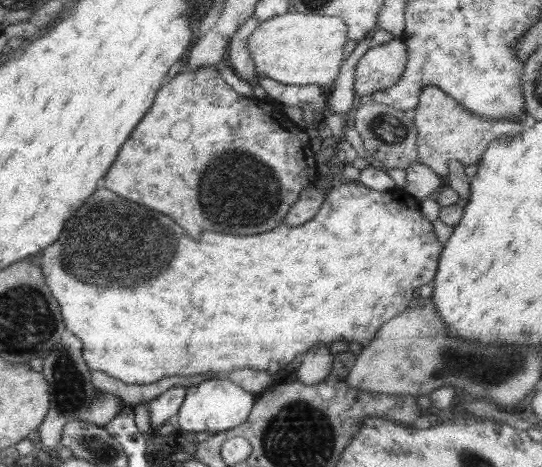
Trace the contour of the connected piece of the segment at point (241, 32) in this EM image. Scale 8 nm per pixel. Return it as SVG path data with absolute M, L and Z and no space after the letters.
M253 16L249 17L244 23L241 23L241 26L238 26L229 45L228 64L239 77L249 83L255 83L259 77L259 72L251 60L251 53L248 49L249 36L258 26L258 20Z

